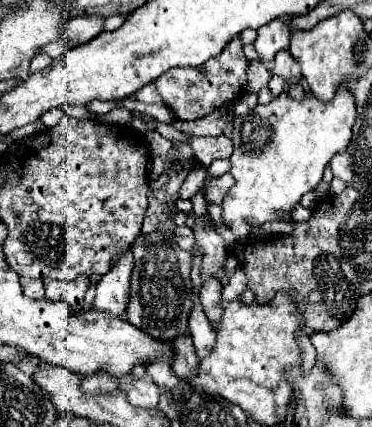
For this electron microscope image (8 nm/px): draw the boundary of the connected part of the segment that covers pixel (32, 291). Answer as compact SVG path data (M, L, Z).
M29 280L29 282L25 282L23 284L23 292L25 292L25 296L29 296L33 300L45 298L45 288L43 288L41 280Z

